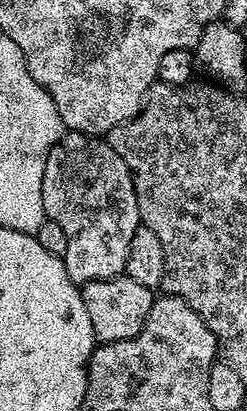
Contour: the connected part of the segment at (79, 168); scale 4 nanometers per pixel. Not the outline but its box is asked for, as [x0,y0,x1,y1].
[44,131,140,286]

